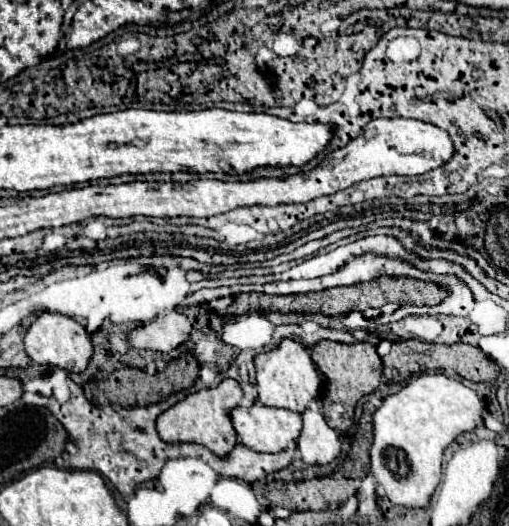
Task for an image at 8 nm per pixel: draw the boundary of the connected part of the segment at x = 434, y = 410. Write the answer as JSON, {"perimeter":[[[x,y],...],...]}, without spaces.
{"perimeter":[[[443,373],[415,375],[399,393],[383,399],[383,405],[373,415],[375,439],[371,447],[371,473],[377,479],[377,483],[385,489],[387,499],[393,505],[409,509],[429,507],[429,499],[441,479],[441,459],[445,449],[455,441],[457,435],[473,431],[483,419],[483,411],[485,407],[473,389]]]}

